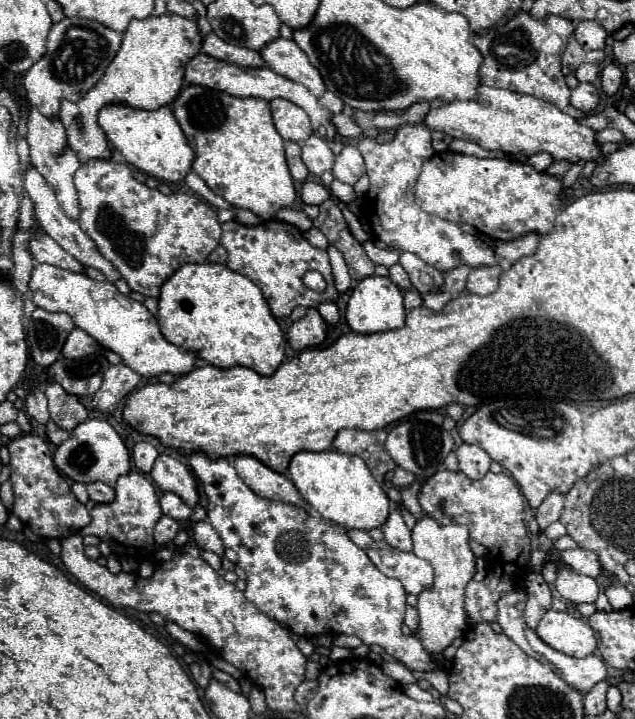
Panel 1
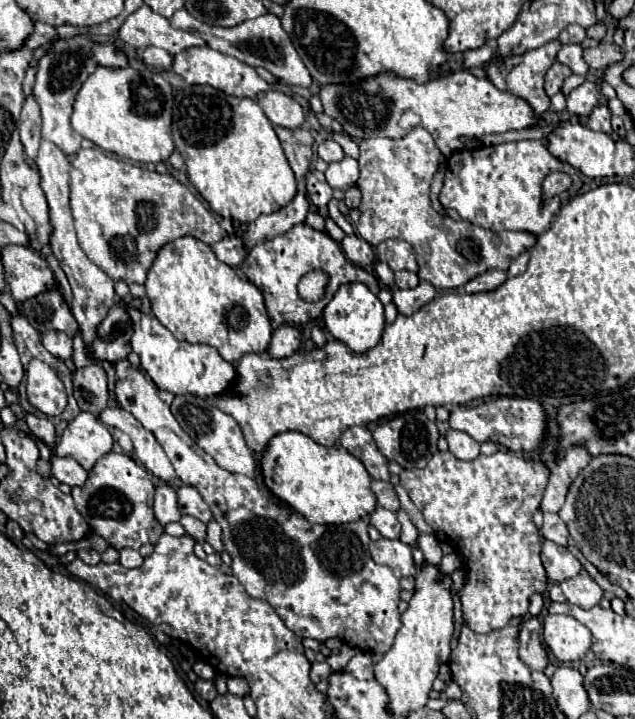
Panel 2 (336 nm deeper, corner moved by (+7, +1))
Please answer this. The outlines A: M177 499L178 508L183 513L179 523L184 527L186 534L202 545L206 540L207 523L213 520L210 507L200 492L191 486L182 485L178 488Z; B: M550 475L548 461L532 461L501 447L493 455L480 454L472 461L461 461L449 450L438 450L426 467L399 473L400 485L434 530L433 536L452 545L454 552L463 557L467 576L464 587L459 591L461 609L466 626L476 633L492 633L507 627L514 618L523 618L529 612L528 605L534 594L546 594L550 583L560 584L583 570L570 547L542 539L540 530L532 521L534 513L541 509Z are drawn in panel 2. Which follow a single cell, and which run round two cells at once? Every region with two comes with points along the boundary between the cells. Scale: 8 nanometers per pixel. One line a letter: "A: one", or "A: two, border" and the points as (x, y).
A: two, border (183, 515), (190, 514), (206, 524)
B: two, border (542, 539), (540, 542), (540, 559), (546, 577), (550, 582)

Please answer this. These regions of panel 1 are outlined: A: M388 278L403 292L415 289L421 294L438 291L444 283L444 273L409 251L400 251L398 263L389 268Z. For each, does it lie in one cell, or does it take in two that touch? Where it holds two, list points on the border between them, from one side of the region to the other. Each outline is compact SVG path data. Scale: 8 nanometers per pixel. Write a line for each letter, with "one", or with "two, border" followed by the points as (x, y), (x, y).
A: two, border (398, 262), (408, 275), (414, 288)

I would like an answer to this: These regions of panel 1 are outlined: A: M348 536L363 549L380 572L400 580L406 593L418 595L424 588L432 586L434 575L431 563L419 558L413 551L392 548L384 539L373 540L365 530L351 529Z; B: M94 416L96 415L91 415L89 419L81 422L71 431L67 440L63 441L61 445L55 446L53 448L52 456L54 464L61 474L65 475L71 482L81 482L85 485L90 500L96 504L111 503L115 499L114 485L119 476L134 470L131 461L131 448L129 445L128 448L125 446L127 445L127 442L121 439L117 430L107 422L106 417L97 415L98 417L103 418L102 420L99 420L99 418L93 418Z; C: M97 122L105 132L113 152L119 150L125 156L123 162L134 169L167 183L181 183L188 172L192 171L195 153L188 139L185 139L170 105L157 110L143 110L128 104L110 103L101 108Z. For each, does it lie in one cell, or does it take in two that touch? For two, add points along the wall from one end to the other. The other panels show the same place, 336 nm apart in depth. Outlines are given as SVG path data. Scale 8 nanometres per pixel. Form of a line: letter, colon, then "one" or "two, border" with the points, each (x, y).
A: one
B: two, border (84, 484), (100, 480), (113, 487)
C: one

